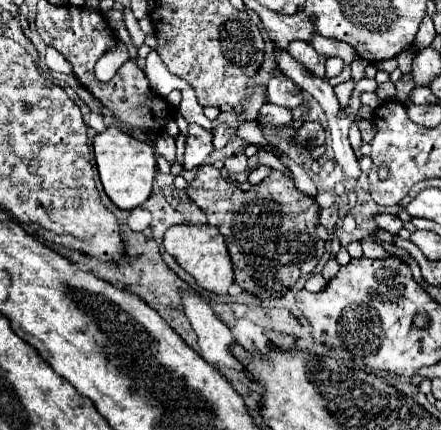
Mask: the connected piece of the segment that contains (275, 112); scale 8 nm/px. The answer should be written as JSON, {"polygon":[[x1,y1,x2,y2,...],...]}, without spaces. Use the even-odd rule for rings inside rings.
{"polygon":[[267,103,267,115,261,115,261,121,263,123,273,123,273,125,285,125,285,123,291,121,291,111]]}

